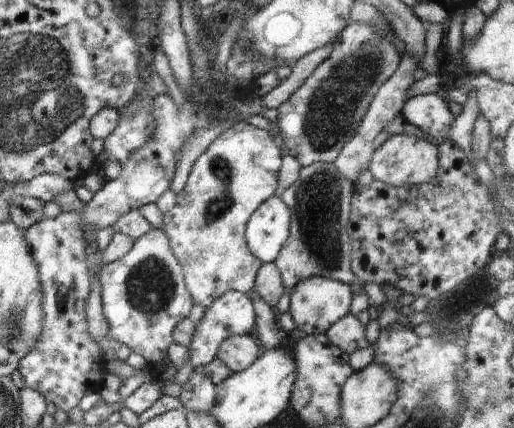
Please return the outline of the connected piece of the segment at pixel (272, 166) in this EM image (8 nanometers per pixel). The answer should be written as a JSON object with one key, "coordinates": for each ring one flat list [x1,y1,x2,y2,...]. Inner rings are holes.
{"coordinates":[[239,121,220,133,198,156,190,170,184,189,176,195,176,203,163,214,163,231,168,236,170,249,182,265,185,286,195,304,210,307,226,291,234,290,249,294,261,261,250,253,245,236,246,223,266,199,277,193,278,171,285,152,268,131]]}

